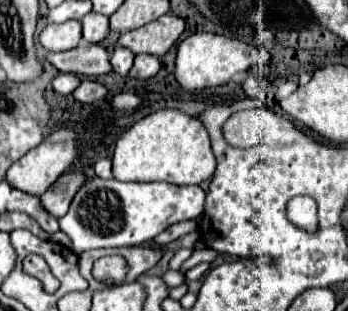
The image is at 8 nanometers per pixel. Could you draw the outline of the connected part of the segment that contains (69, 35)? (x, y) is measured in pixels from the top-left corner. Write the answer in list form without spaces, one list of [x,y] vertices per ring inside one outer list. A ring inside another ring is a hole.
[[[67,20],[61,24],[47,24],[39,34],[39,42],[49,52],[63,52],[75,48],[81,40],[81,22]]]

